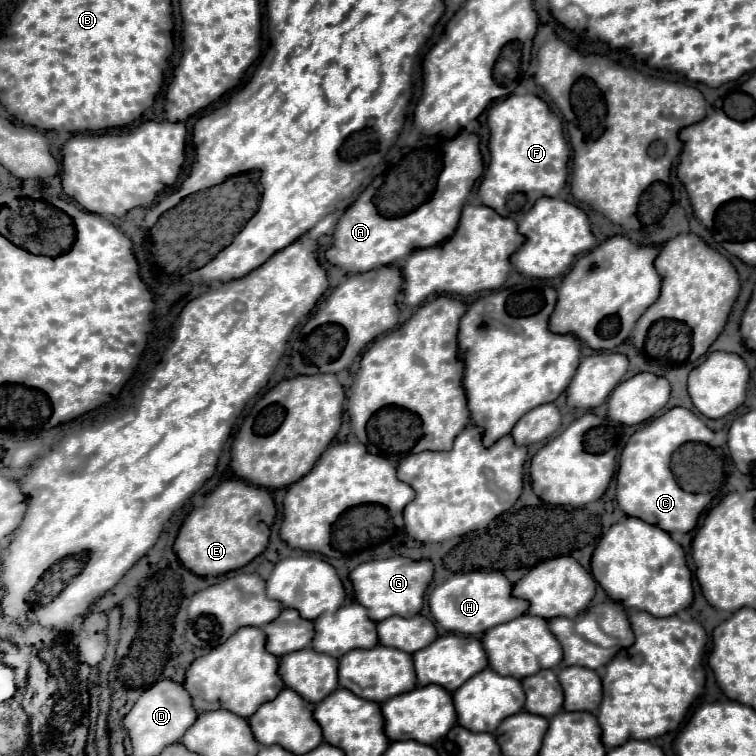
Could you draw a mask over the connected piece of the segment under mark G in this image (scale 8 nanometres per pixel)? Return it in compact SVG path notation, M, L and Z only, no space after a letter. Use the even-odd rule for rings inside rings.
M407 557L367 561L351 571L351 581L355 585L357 601L369 609L369 617L373 621L383 621L391 615L415 617L421 611L425 591L433 581L433 563L429 559L413 561Z

